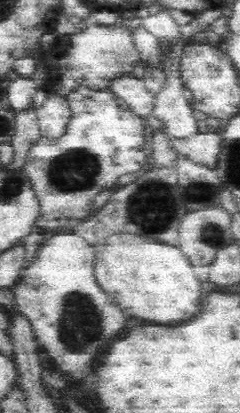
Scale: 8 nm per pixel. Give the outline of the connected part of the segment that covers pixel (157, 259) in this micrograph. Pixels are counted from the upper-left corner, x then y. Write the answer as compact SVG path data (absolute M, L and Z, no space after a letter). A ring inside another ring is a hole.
M128 233L112 234L105 244L97 244L93 272L99 286L123 310L125 316L143 318L153 324L173 324L199 312L200 281L195 278L191 261L177 246L145 240Z

